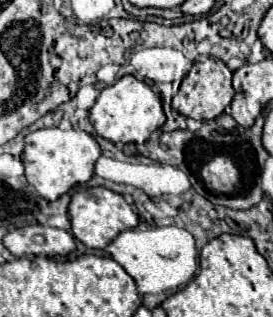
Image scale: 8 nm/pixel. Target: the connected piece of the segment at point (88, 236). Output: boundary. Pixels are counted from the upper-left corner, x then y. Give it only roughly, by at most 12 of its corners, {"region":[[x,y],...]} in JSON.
{"region":[[79,188],[71,196],[71,234],[103,250],[137,226],[121,194]]}

